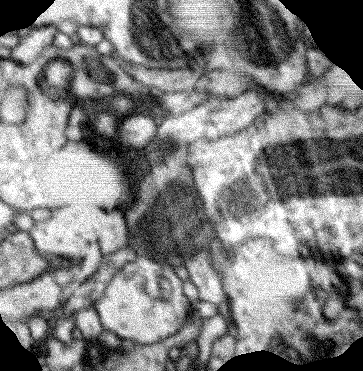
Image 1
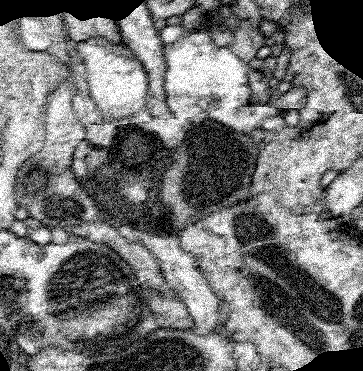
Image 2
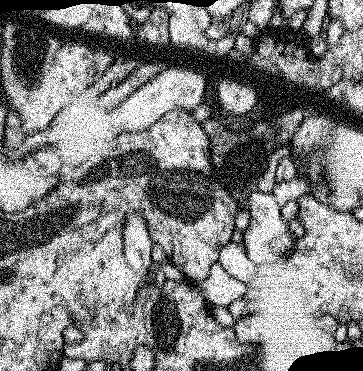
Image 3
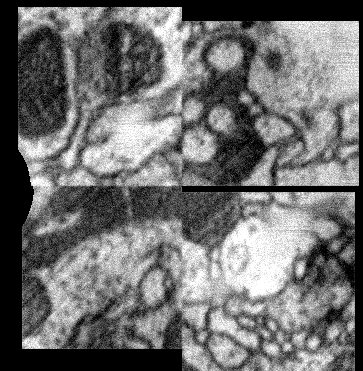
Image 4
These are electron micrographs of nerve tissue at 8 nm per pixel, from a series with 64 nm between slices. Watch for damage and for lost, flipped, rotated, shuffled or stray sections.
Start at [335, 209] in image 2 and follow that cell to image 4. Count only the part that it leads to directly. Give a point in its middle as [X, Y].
[152, 289]

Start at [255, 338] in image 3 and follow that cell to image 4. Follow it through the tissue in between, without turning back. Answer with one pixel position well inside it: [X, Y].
[225, 351]

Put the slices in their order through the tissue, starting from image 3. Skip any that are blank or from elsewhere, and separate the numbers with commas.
3, 4, 1, 2

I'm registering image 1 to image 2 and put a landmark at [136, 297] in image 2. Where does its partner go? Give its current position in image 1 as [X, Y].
[207, 45]

